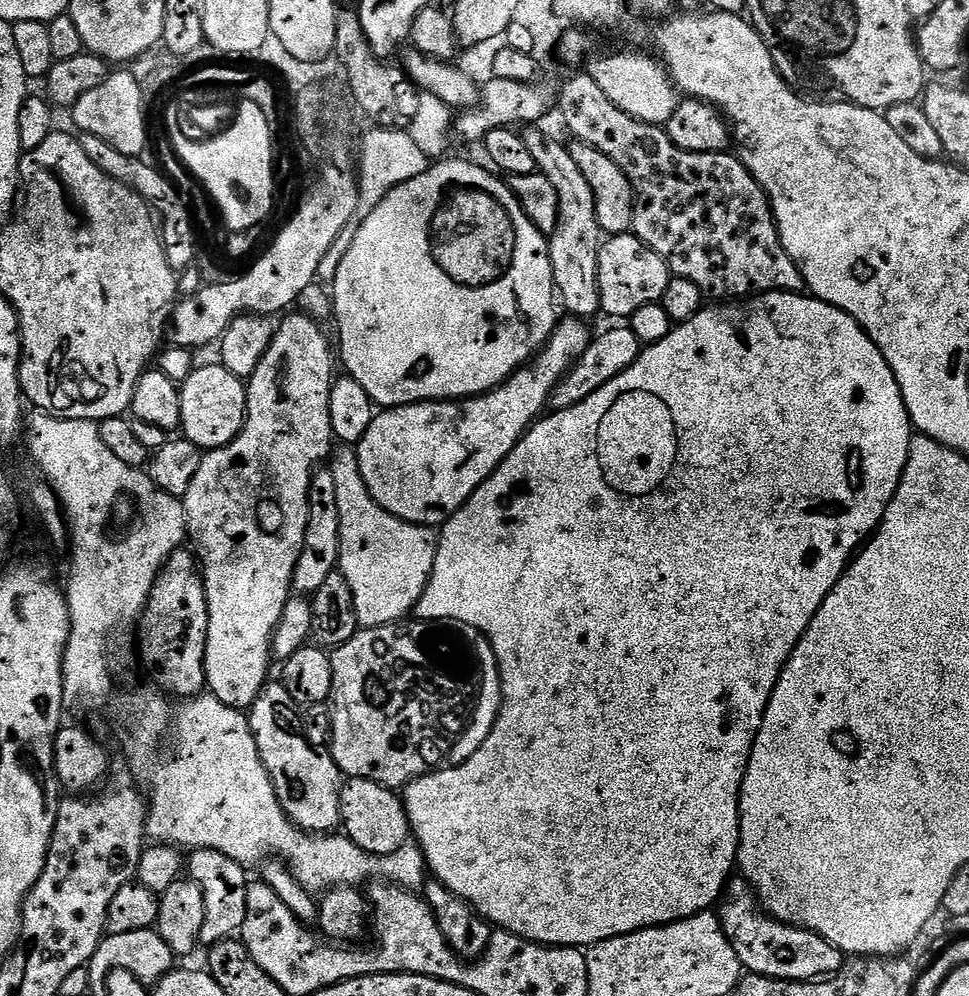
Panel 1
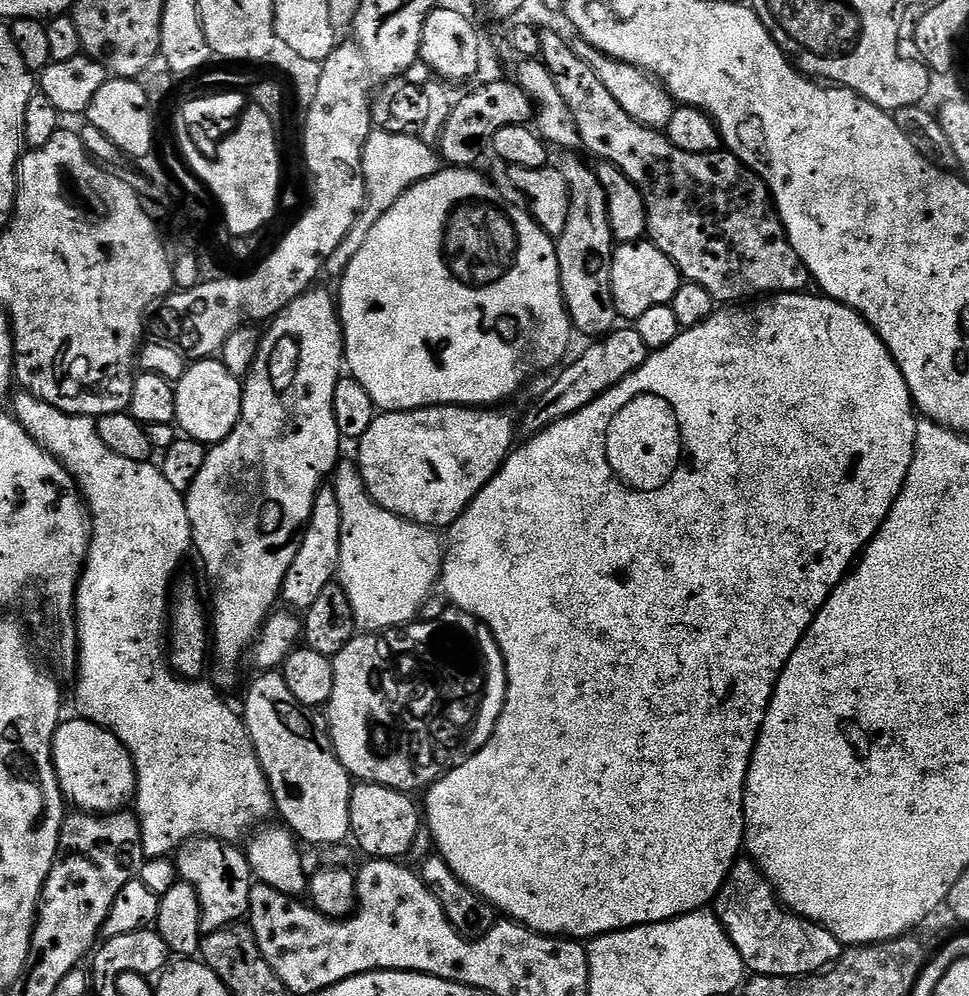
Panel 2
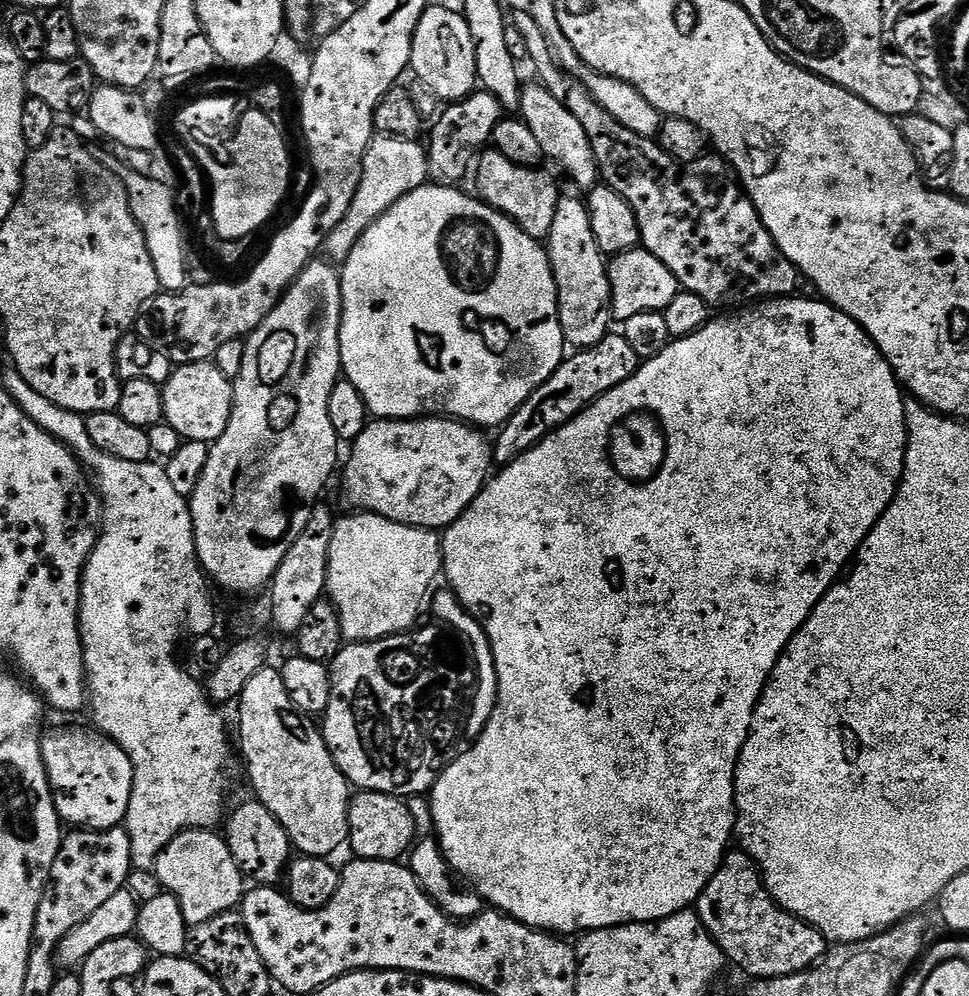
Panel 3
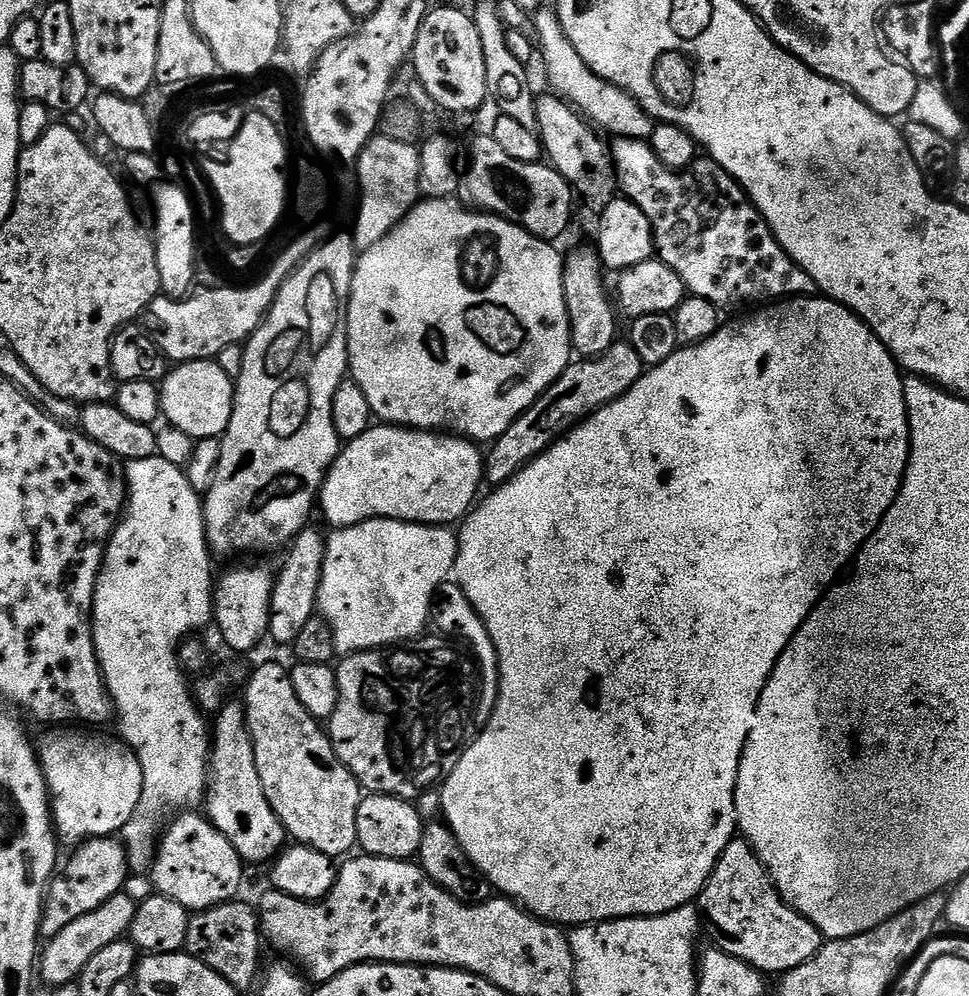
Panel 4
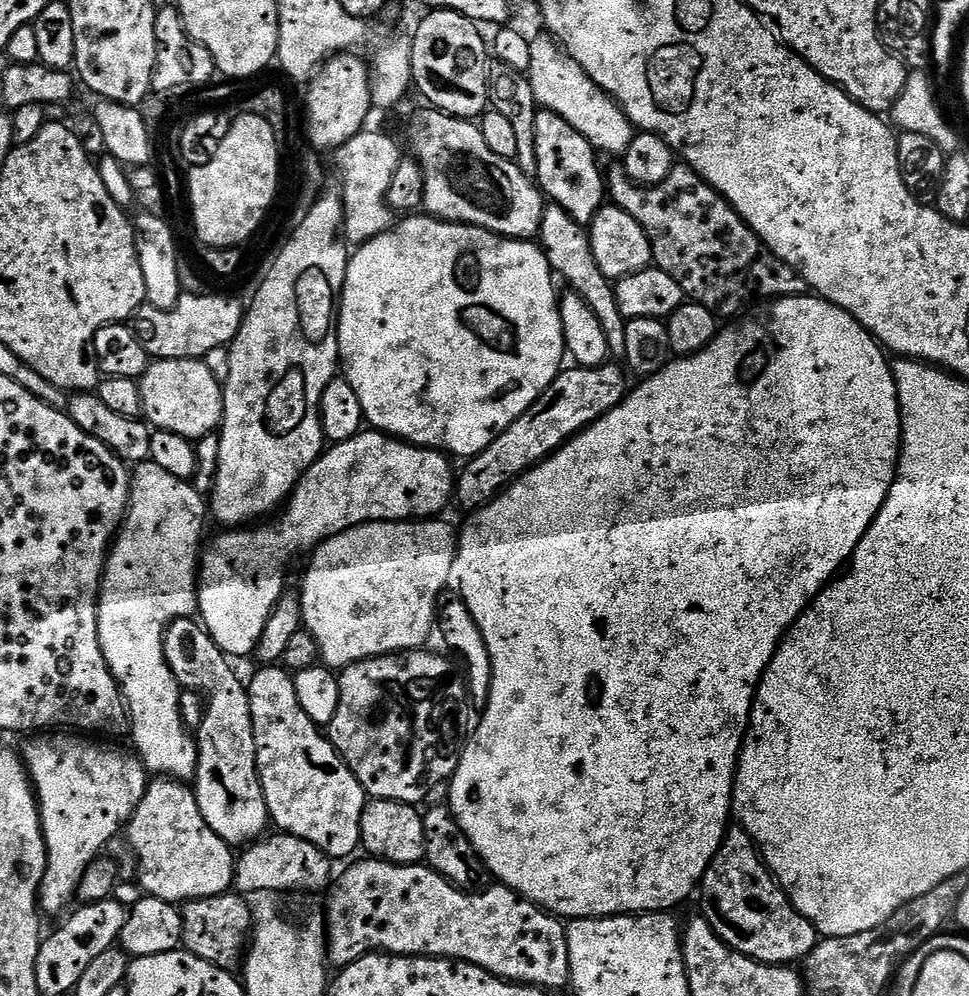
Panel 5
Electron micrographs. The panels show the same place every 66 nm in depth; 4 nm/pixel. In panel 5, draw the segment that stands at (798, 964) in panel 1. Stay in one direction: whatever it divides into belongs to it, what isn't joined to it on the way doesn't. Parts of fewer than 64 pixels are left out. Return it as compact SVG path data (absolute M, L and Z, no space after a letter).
M739 826L729 827L724 844L710 862L703 880L700 881L699 896L704 903L702 915L710 922L714 935L733 952L741 952L744 956L758 961L759 964L792 966L803 961L816 949L818 933L815 926L788 901L784 889L776 883L751 838Z

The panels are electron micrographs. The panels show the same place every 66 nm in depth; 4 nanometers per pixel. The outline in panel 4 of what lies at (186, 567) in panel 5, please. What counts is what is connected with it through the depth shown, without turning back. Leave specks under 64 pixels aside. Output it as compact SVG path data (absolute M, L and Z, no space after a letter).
M154 455L129 460L125 468L128 469L122 472L122 476L126 481L126 511L105 547L104 562L96 579L92 599L92 641L104 687L112 697L115 719L120 719L119 735L142 766L142 798L136 813L124 827L122 840L128 849L129 869L133 873L147 873L154 863L162 829L177 814L199 809L205 803L208 790L210 724L203 720L205 717L193 699L190 684L184 681L178 649L185 638L213 623L214 556L204 529L201 493L189 486L183 467Z

